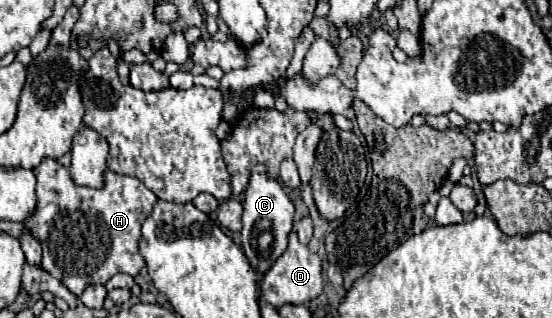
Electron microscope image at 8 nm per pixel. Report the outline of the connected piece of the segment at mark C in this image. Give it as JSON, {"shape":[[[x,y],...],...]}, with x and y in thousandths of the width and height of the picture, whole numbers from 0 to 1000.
{"shape":[[[460,525],[438,645],[442,645],[442,676],[438,676],[442,714],[435,726],[435,764],[460,852],[478,865],[522,777],[522,733],[529,726],[533,645],[522,607],[514,601],[511,575],[482,550],[482,525]]]}

